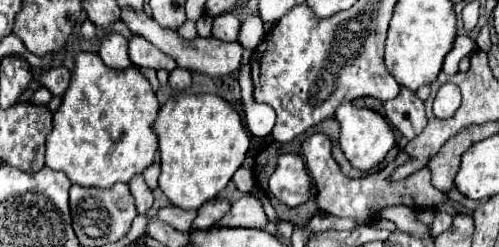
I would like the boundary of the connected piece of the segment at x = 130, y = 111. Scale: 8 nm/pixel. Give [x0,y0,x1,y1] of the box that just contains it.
[46,53,158,189]

